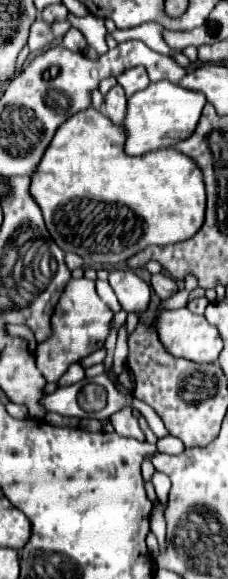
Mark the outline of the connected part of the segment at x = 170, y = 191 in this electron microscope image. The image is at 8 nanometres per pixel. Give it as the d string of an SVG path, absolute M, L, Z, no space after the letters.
M94 108L82 110L58 128L30 186L30 194L42 208L46 228L56 244L64 252L78 254L86 264L102 264L106 270L124 264L130 256L136 256L148 246L166 246L192 238L198 228L202 228L206 210L202 172L190 156L174 148L146 152L146 156L126 156L126 152L122 152L124 142L126 130L122 126Z

